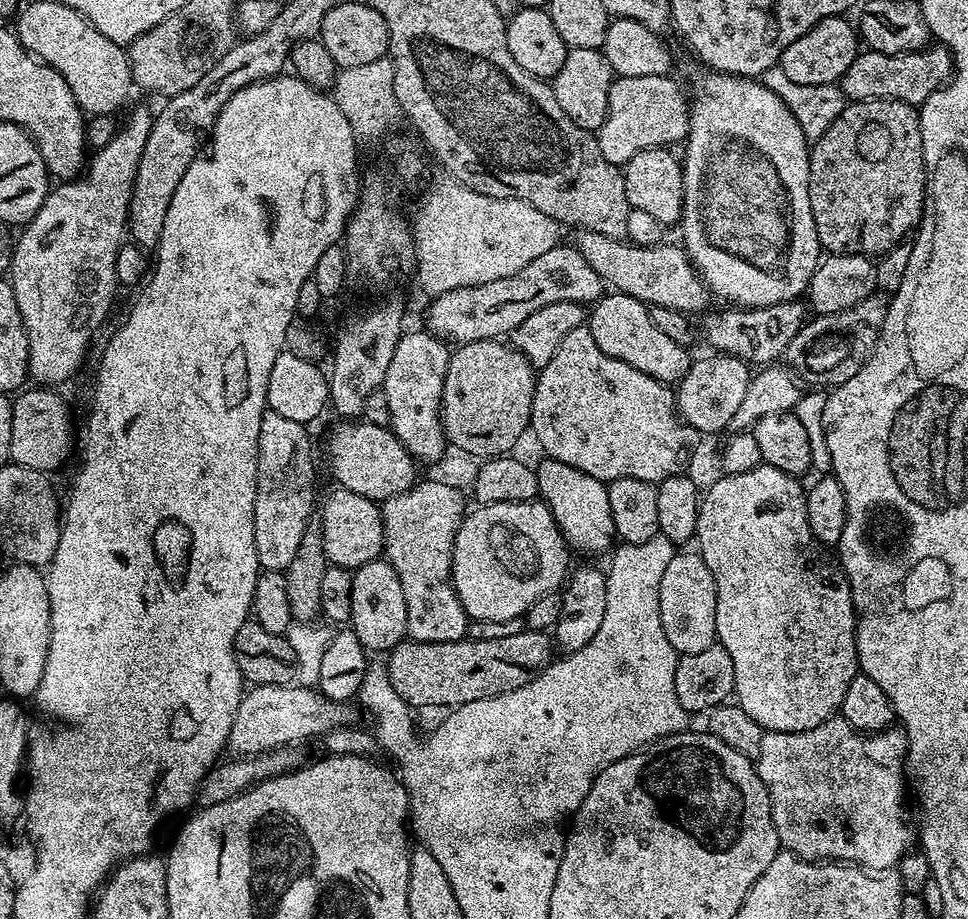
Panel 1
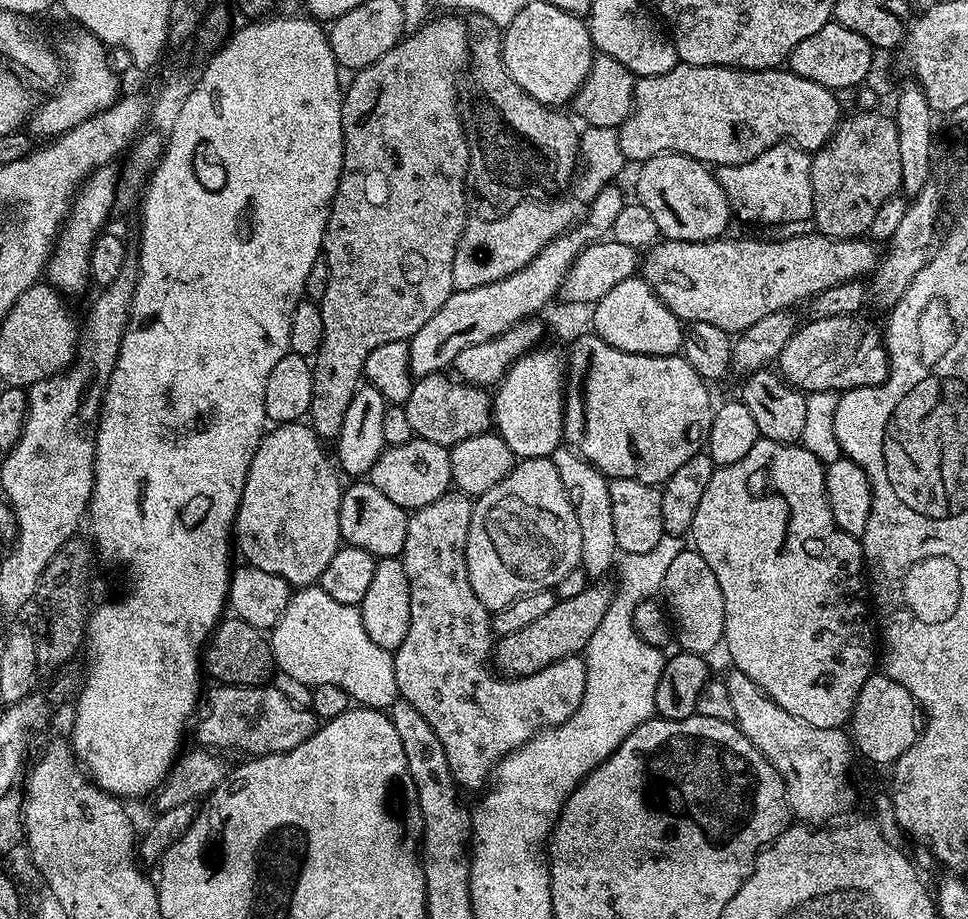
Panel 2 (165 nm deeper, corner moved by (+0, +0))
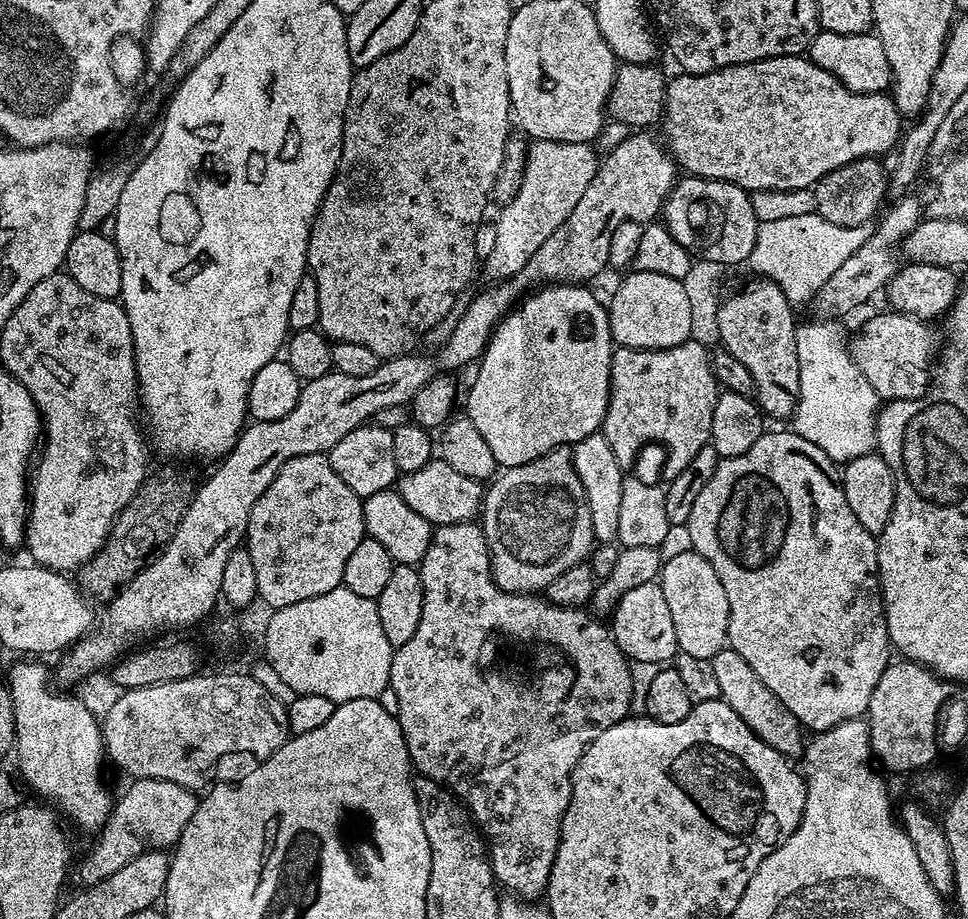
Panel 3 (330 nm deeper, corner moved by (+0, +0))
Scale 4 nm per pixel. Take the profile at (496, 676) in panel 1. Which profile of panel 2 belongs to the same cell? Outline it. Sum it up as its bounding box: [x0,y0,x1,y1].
[494,583,613,678]

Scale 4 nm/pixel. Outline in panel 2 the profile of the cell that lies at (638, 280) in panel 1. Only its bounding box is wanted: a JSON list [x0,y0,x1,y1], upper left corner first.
[642,231,878,334]

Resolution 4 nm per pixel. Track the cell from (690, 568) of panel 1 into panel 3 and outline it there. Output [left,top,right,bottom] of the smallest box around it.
[658,551,730,661]

